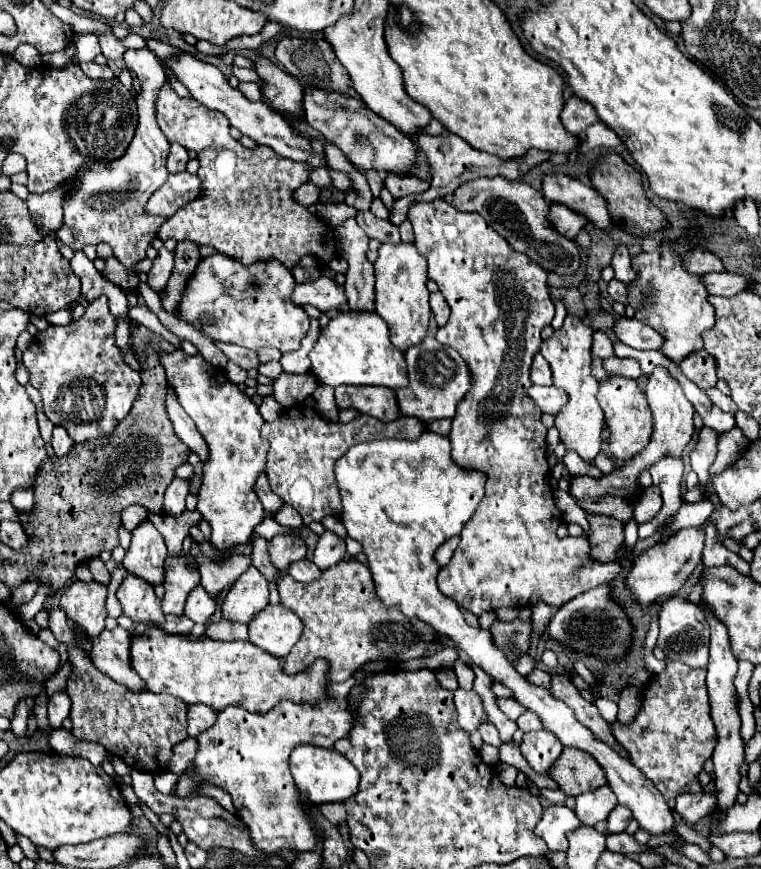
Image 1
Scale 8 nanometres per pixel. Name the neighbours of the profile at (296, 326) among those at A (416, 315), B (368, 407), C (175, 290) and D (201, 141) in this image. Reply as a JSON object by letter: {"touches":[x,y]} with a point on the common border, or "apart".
{"A":"apart","B":"apart","C":{"touches":[185,286]},"D":{"touches":[254,263]}}

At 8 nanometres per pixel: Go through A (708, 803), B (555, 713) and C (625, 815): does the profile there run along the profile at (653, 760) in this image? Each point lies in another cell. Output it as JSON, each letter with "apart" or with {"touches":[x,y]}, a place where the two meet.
{"A":{"touches":[682,793]},"B":{"touches":[651,781]},"C":"apart"}

